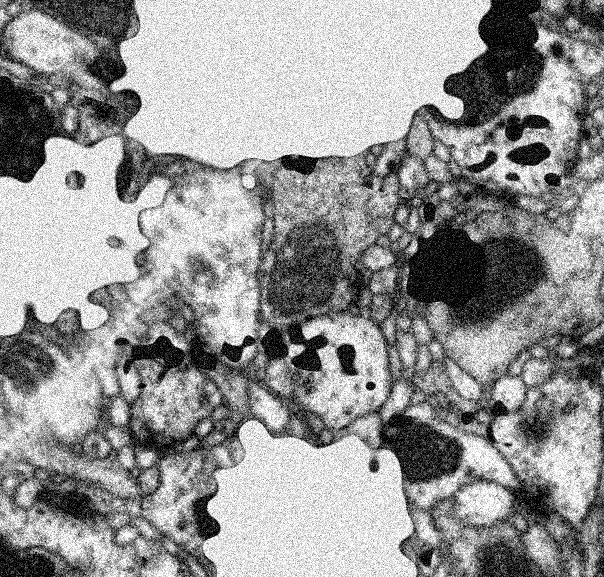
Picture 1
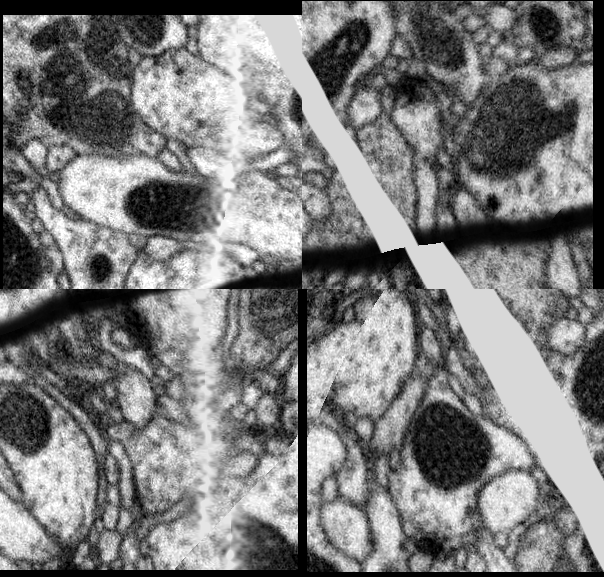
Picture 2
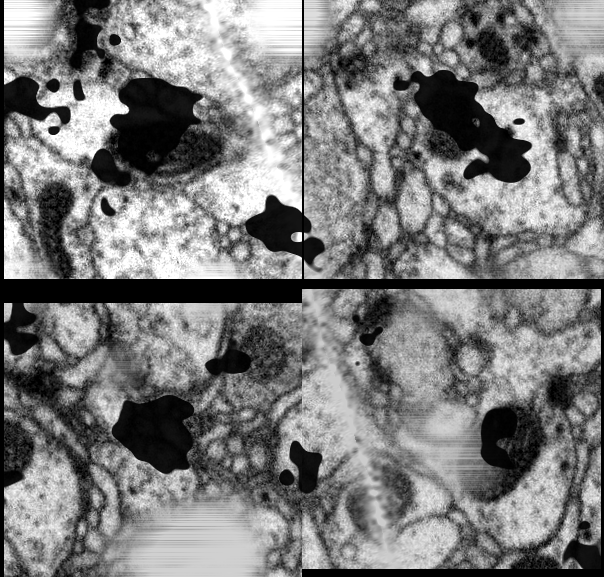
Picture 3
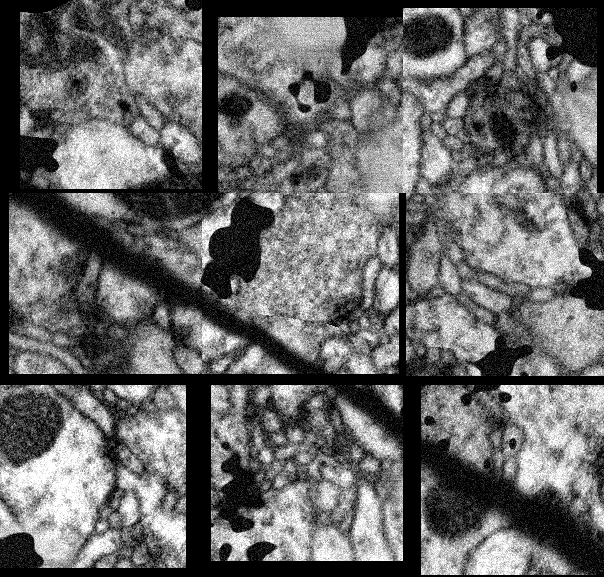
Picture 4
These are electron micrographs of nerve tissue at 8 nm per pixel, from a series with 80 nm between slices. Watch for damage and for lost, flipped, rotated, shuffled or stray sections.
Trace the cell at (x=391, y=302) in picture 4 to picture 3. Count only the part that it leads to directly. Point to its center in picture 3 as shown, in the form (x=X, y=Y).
(x=386, y=226)

